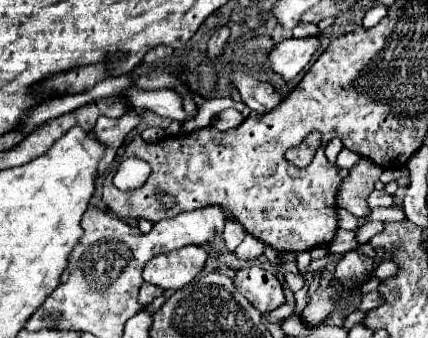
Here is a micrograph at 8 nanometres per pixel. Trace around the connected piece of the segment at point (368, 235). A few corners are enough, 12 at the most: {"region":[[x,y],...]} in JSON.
{"region":[[369,222],[359,227],[359,245],[369,241],[384,228],[382,222]]}

